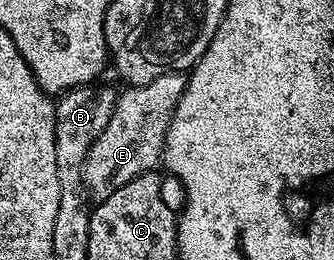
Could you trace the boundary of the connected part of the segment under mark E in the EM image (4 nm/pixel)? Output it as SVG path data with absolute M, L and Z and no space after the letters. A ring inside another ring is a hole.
M167 72L149 84L125 87L125 92L117 95L114 114L110 114L106 130L102 130L88 151L85 164L86 188L93 201L104 200L114 194L114 190L126 186L126 182L138 178L143 172L153 171L161 163L166 134L184 93L185 83L185 73Z

